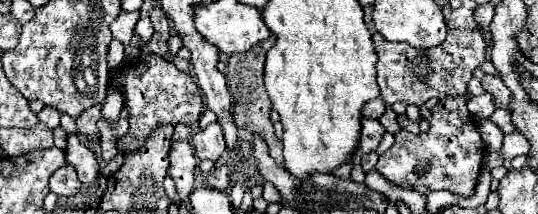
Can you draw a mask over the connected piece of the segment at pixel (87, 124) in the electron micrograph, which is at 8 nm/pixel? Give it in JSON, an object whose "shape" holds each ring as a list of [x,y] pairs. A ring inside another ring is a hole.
{"shape":[[[100,104],[98,106],[92,106],[90,110],[86,110],[84,114],[80,114],[80,118],[76,118],[76,126],[82,134],[86,134],[88,138],[92,140],[98,140],[100,134],[98,134],[98,120],[100,120]]]}

